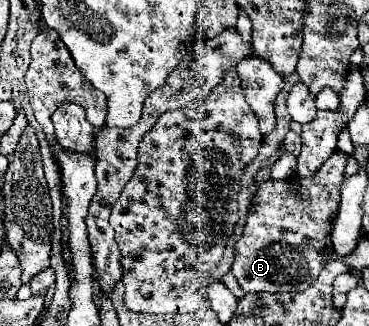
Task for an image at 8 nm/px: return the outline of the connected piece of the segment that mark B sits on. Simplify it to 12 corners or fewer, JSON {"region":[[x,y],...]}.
{"region":[[347,155],[257,187],[231,273],[305,291],[333,241]]}

